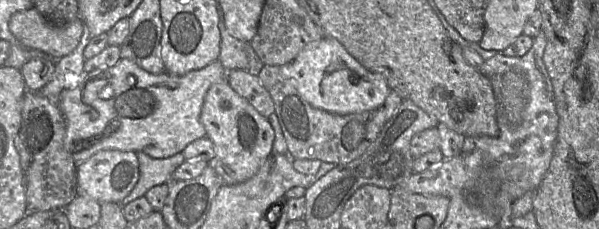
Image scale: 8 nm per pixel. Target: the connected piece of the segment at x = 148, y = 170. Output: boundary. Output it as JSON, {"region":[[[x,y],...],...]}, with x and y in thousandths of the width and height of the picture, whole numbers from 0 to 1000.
{"region":[[[235,659],[227,664],[227,681],[232,712],[232,786],[205,886],[240,860],[257,812],[289,790],[285,786],[289,751],[311,703],[302,668],[272,694],[254,690]]]}

